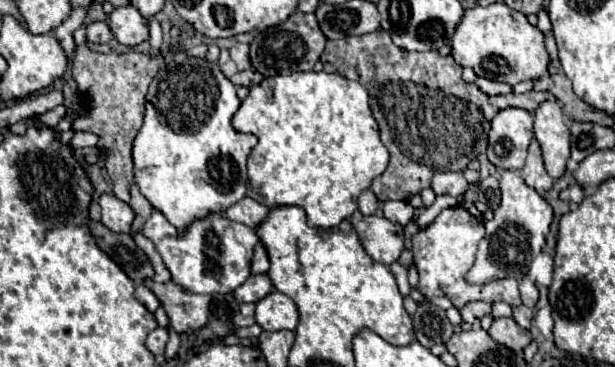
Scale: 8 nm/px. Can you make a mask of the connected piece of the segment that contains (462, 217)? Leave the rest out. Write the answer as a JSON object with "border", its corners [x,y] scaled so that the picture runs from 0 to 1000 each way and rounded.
{"border":[[[741,561],[719,572],[689,627],[676,632],[670,643],[670,687],[673,687],[673,725],[683,747],[680,790],[693,812],[712,812],[725,807],[735,817],[741,839],[751,839],[761,823],[784,817],[784,823],[810,823],[820,817],[829,834],[846,834],[846,796],[842,774],[833,757],[823,763],[803,763],[797,774],[771,779],[754,763],[758,741],[771,719],[771,698],[777,681],[777,659],[787,649],[787,610],[774,589],[767,589],[761,572]]]}

